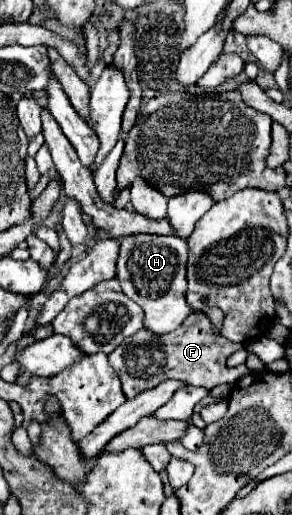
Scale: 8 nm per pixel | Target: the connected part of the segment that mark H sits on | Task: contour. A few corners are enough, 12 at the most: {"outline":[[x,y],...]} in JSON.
{"outline":[[121,238],[117,278],[161,336],[185,320],[187,242]]}

